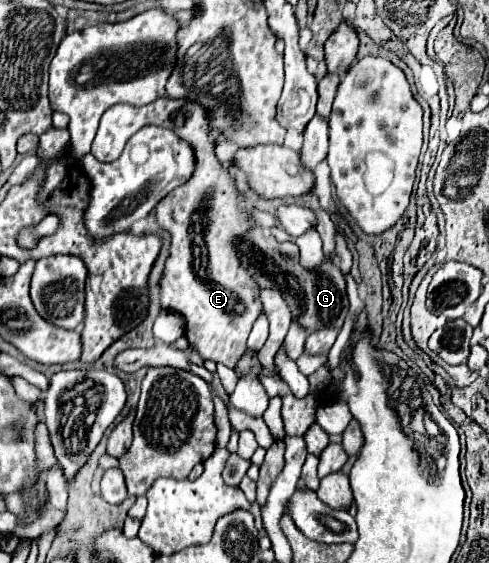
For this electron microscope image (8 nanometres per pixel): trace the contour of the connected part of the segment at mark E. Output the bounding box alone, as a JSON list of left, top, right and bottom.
[90,98,262,368]

